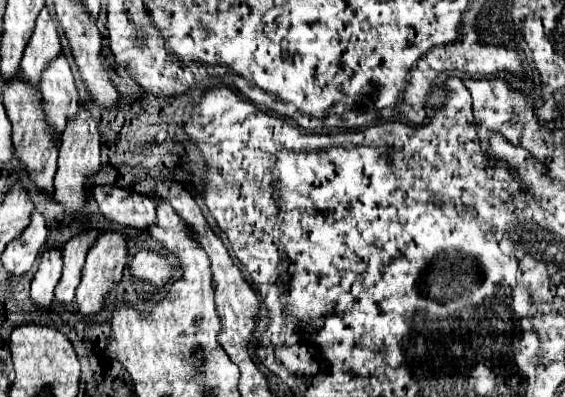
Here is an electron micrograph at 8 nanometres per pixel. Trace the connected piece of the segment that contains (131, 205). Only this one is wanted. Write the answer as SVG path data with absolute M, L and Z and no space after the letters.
M93 185L91 195L95 197L101 213L107 219L117 221L119 225L145 229L149 223L155 221L155 203L147 195L141 195L133 189L121 189L115 185L107 185L107 187Z

